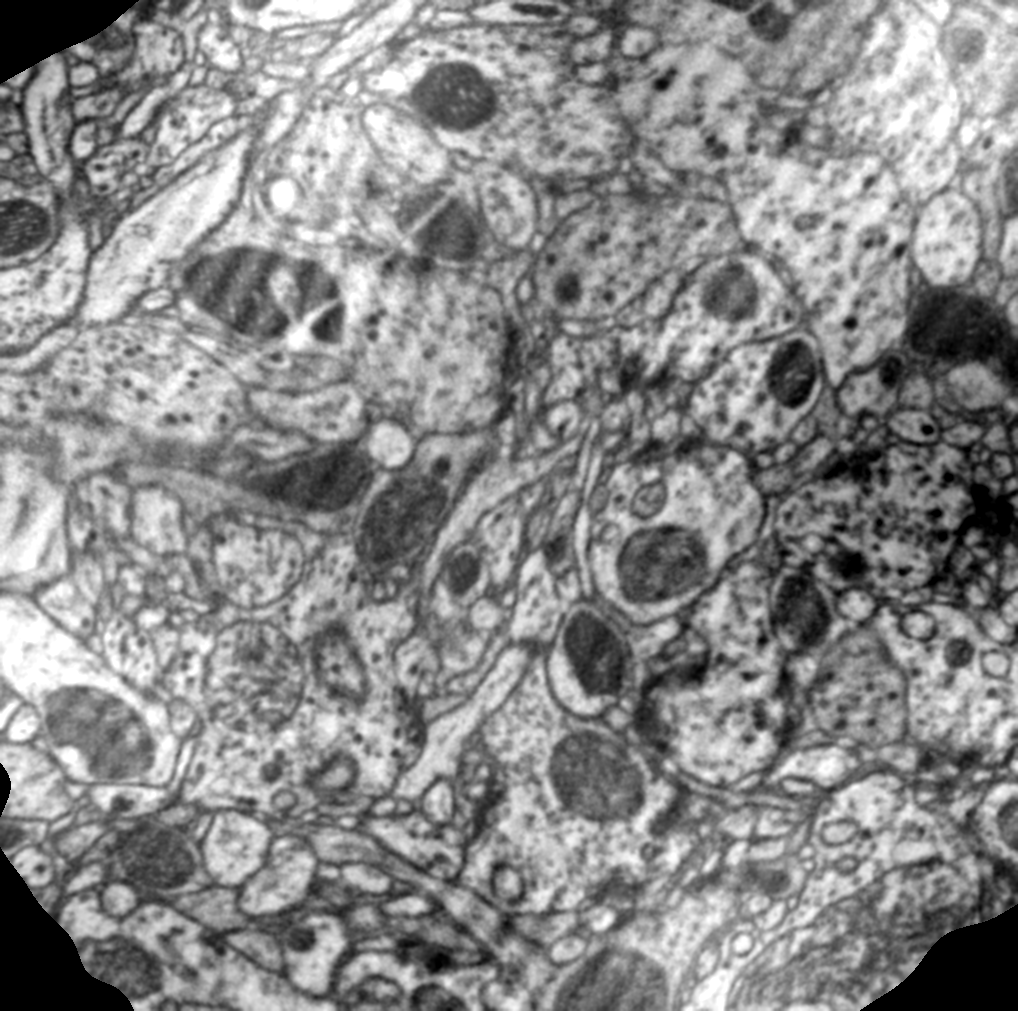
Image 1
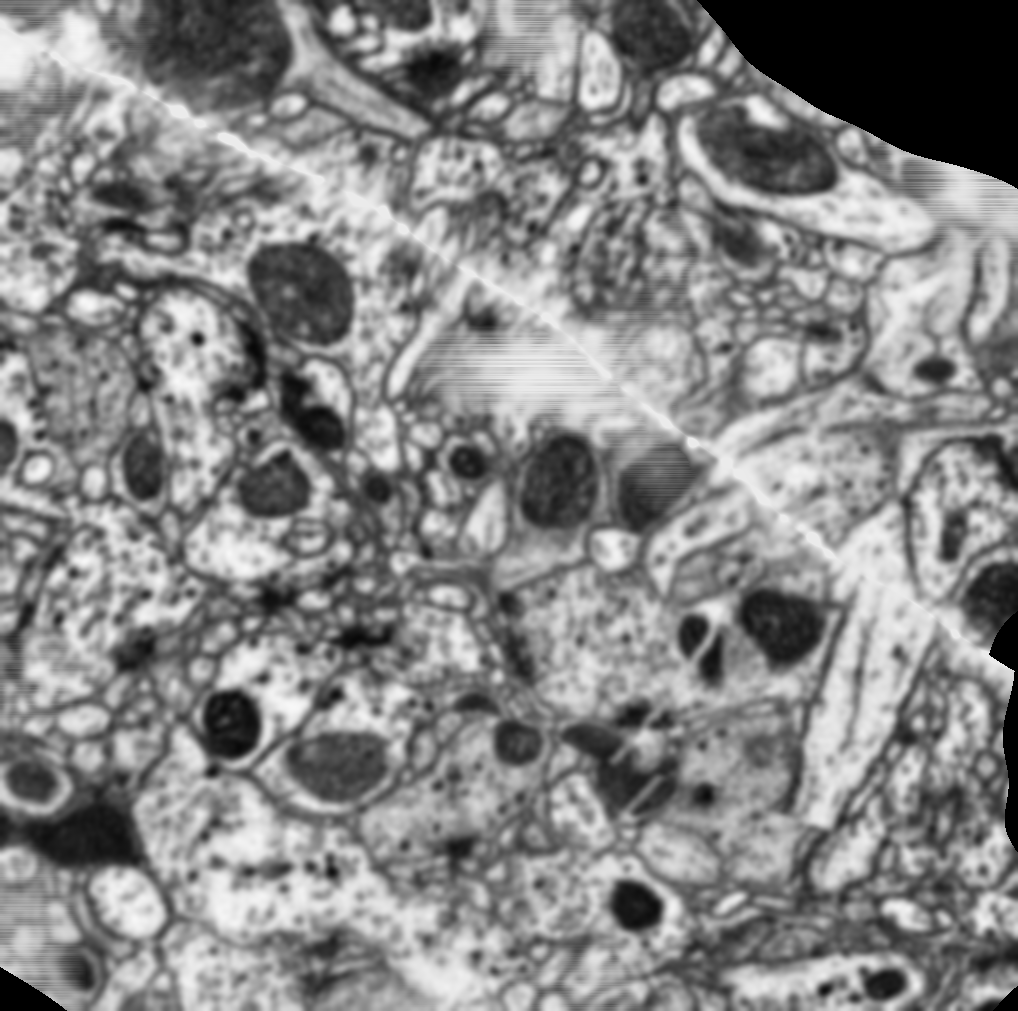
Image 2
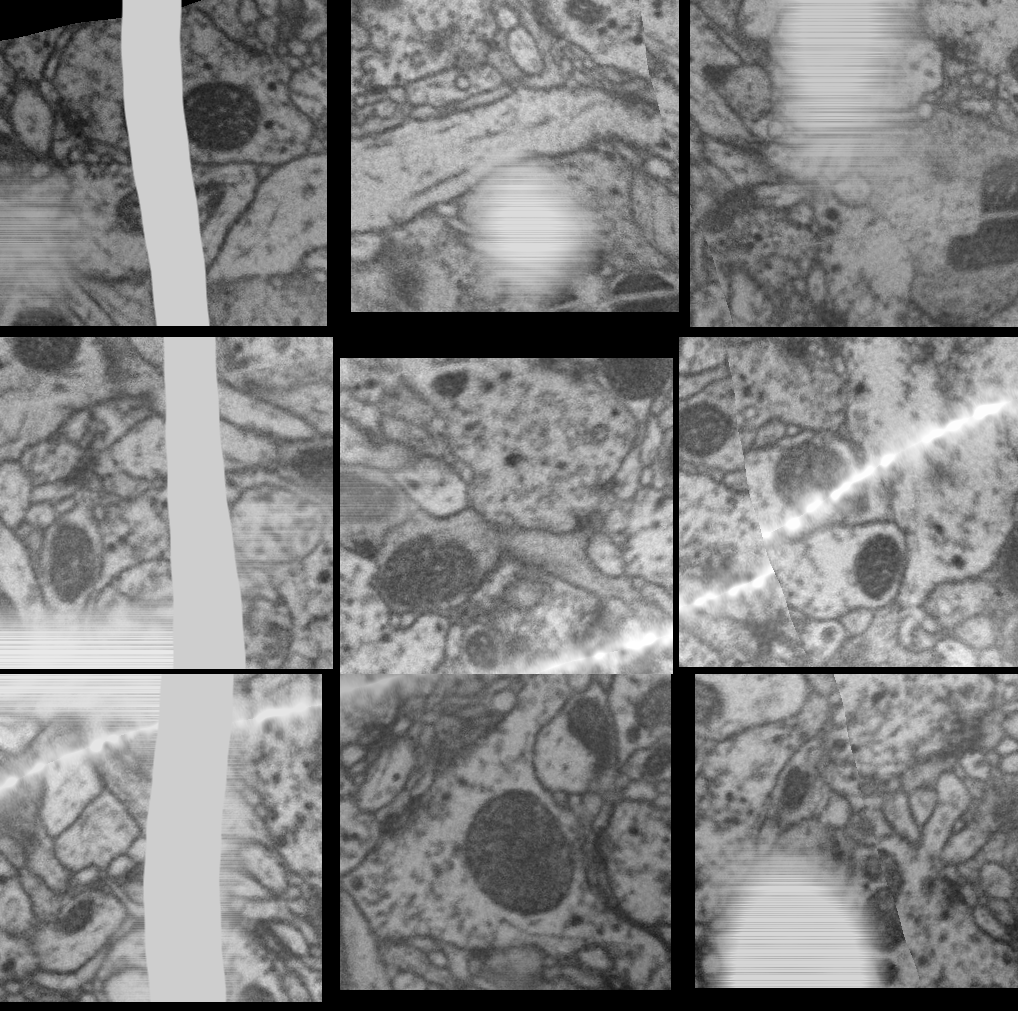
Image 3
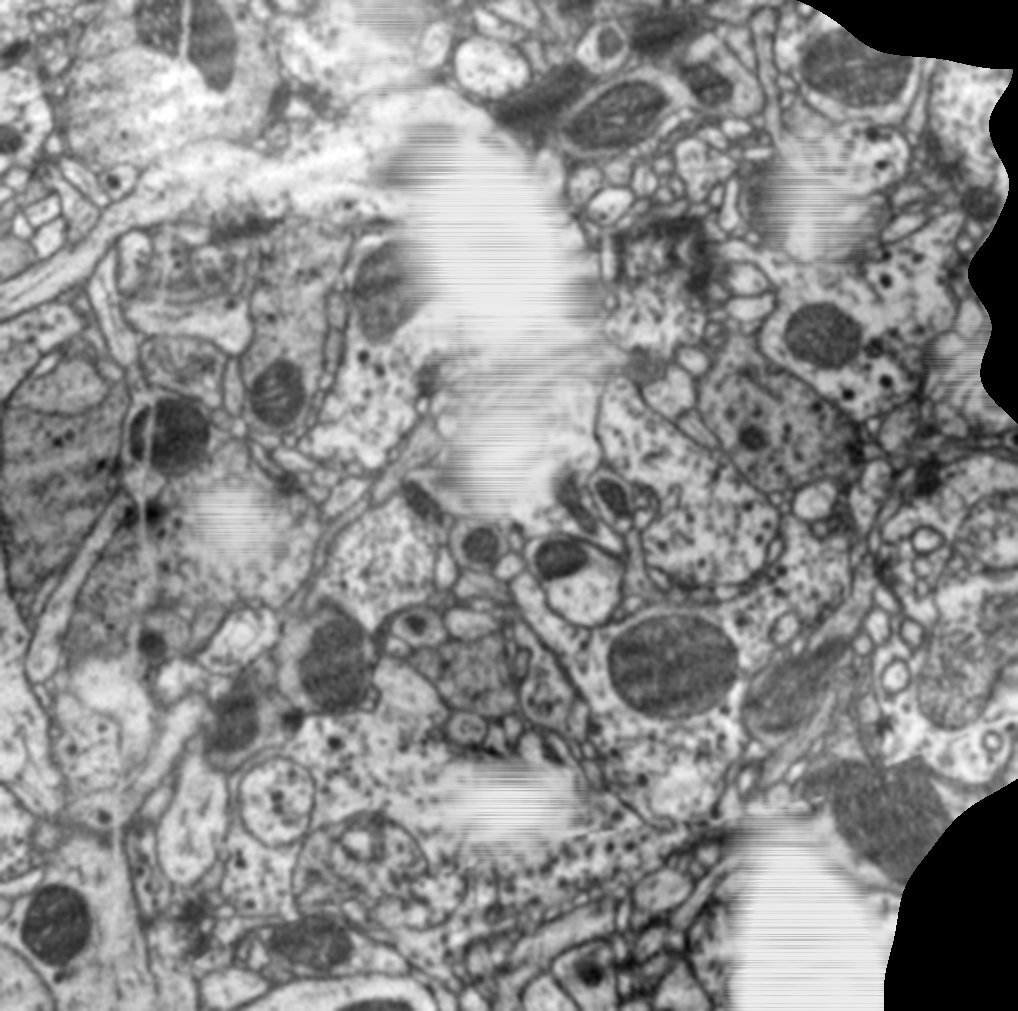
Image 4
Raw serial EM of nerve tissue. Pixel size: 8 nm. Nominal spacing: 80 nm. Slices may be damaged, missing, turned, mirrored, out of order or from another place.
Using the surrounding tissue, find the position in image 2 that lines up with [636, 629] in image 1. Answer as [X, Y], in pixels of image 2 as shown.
[278, 432]

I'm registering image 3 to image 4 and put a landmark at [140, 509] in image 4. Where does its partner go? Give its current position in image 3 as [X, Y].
[565, 304]

